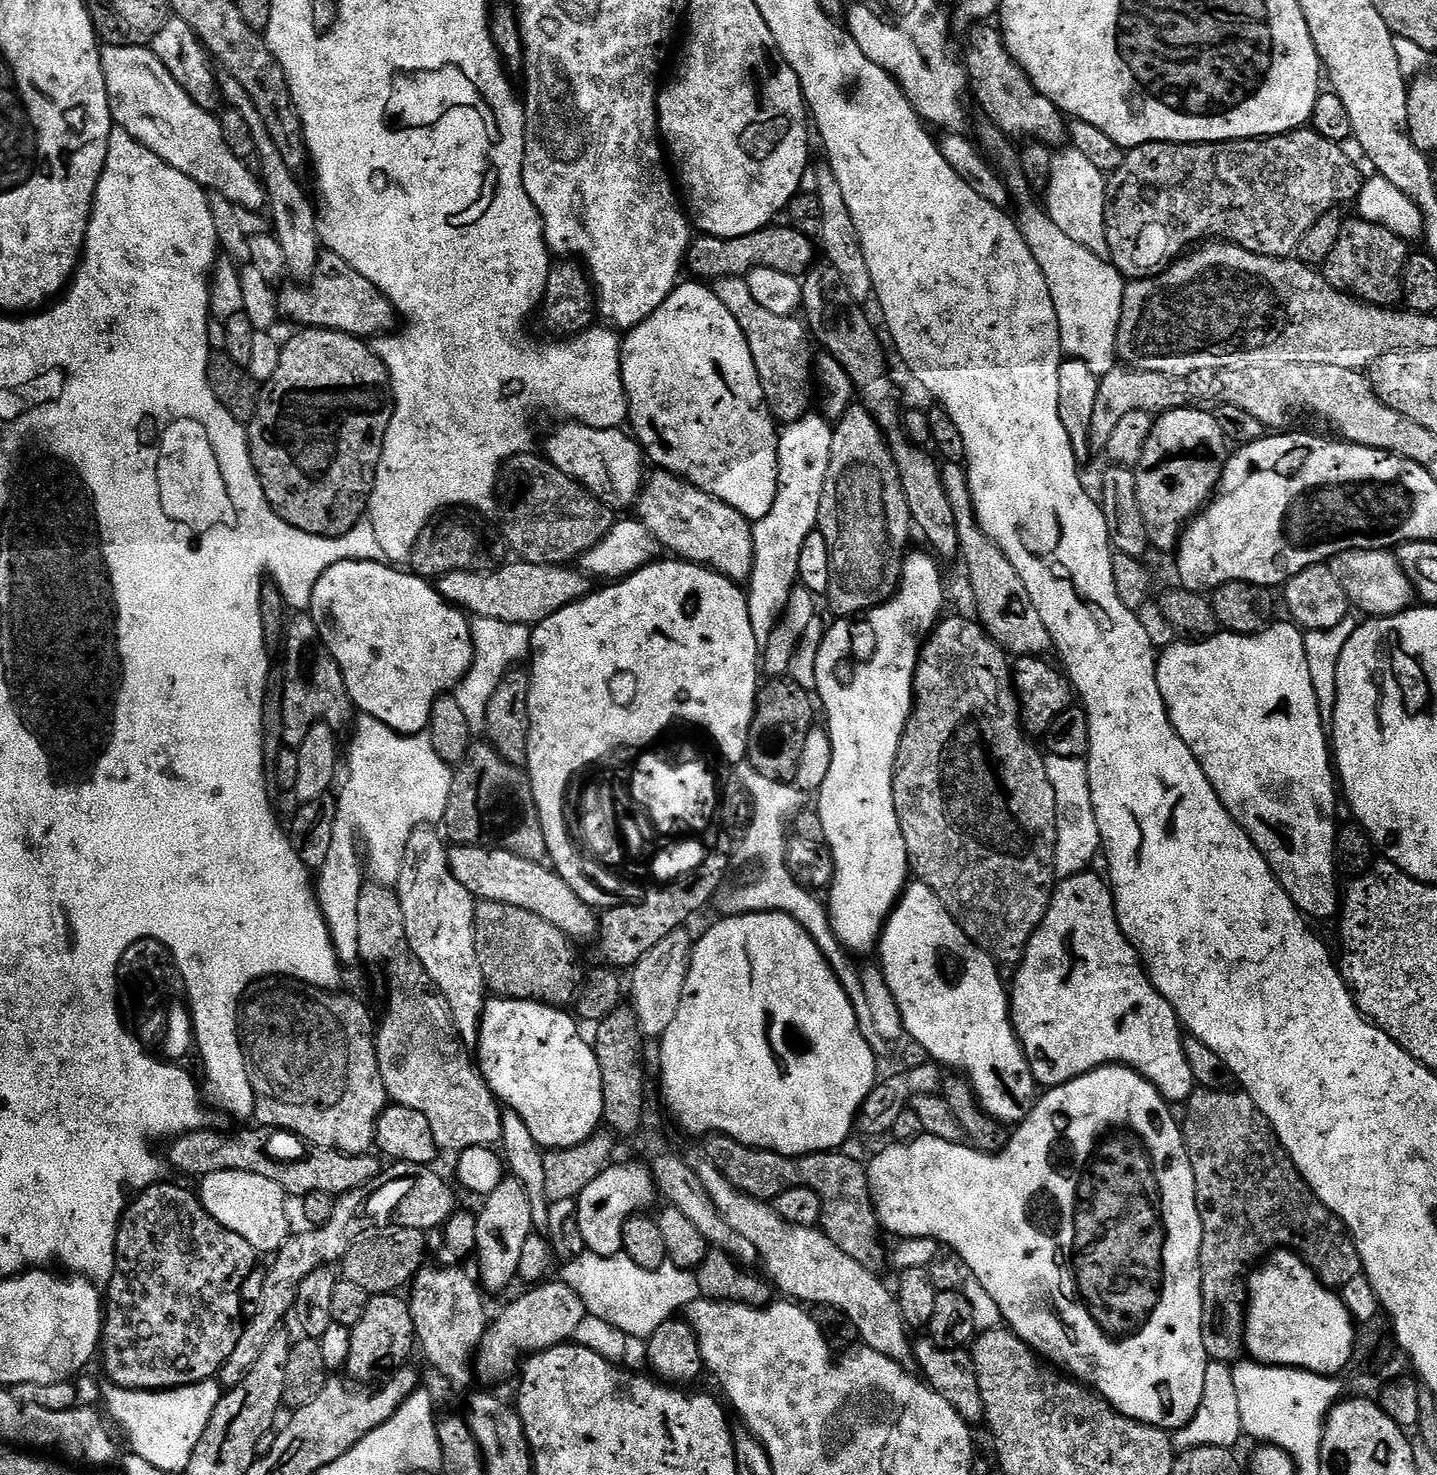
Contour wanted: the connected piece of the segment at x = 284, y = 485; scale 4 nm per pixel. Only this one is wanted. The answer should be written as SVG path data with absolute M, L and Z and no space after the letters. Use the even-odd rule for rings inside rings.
M305 327L297 336L292 336L288 341L283 341L280 349L280 361L278 362L278 370L274 370L274 374L269 380L263 381L260 392L260 401L256 404L256 413L252 416L252 421L247 421L246 435L248 438L248 453L252 456L252 465L256 468L256 476L260 479L260 485L264 491L264 496L268 499L268 505L276 511L287 524L294 526L298 530L302 530L306 534L314 534L315 536L341 536L352 529L355 524L365 515L366 505L372 490L372 482L376 474L376 466L380 462L380 451L384 445L384 431L388 429L388 417L390 415L390 381L386 366L376 357L376 353L361 337L351 336L345 332L335 332L329 328L309 328ZM312 424L312 436L316 440L320 440L320 444L324 447L324 472L320 472L317 476L312 476L316 472L316 468L312 464L308 464L308 444L304 439L307 438L308 432L304 427Z

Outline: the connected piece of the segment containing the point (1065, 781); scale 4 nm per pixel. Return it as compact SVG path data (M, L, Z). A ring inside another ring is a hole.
M1048 756L1044 761L1044 770L1054 790L1054 802L1056 803L1054 868L1061 877L1067 878L1085 871L1089 867L1088 863L1098 856L1102 848L1098 834L1098 822L1094 818L1094 806L1090 798L1088 765L1083 759Z

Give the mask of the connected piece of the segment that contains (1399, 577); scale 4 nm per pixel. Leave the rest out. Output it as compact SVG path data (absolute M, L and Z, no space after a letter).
M1387 549L1343 552L1329 561L1328 567L1345 590L1349 603L1353 607L1358 606L1364 612L1363 615L1372 618L1394 616L1405 611L1413 603L1412 584L1397 563L1395 555Z

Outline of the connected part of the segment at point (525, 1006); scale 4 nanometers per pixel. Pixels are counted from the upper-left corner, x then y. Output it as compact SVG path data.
M485 999L474 1045L478 1071L489 1090L501 1105L517 1112L534 1142L544 1150L578 1146L595 1134L604 1118L604 1083L596 1049L576 1033L577 1021L571 1015L556 1016L556 1012L553 1005L533 1000Z

